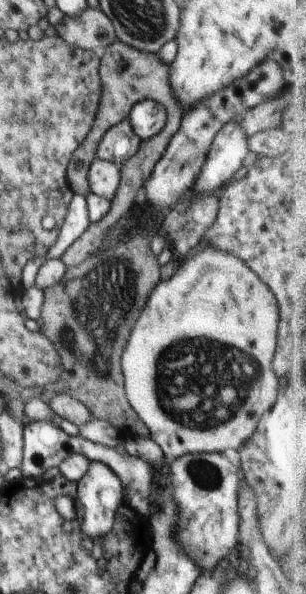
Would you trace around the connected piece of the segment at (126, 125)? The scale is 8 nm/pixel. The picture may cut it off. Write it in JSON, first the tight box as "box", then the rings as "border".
{"box":[96,118,140,167],"border":[[[126,118],[107,130],[98,145],[96,156],[121,167],[138,151],[140,143],[140,138],[135,134],[132,124]]]}

